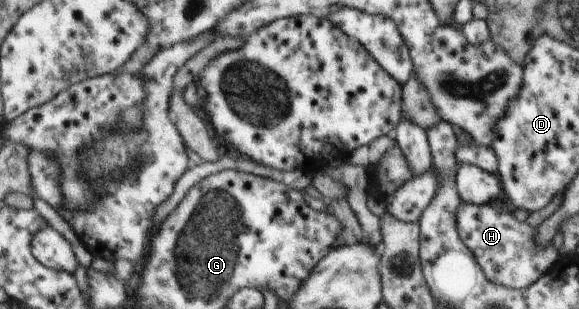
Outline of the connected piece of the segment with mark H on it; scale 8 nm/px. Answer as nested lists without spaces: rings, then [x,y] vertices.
[[[463,201],[455,212],[456,230],[462,242],[471,251],[475,261],[482,269],[484,276],[495,285],[511,288],[514,290],[525,289],[541,275],[545,274],[554,263],[559,263],[560,247],[549,244],[539,248],[535,243],[535,229],[525,222],[518,222],[511,213],[507,213],[505,207],[495,208],[487,204],[468,204]]]

